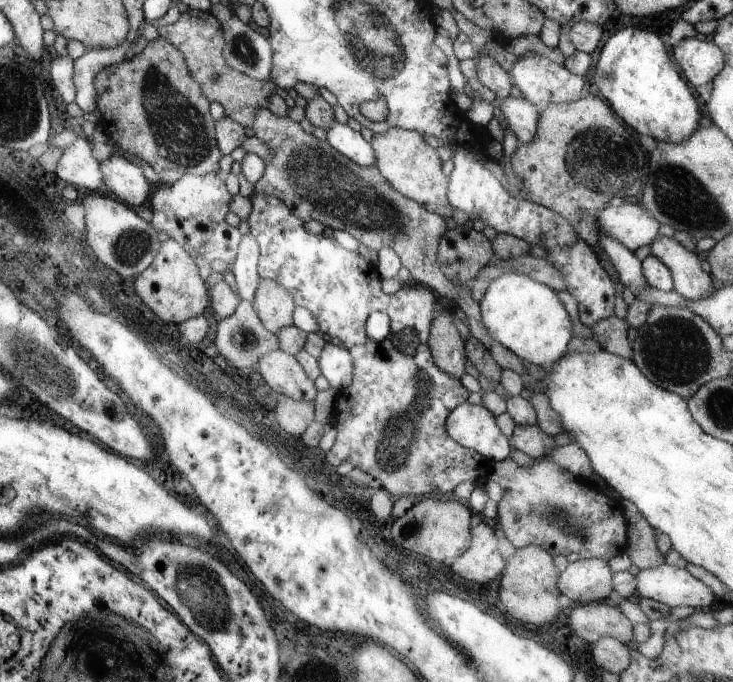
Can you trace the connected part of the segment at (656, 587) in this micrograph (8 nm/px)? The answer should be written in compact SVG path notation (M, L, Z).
M661 564L658 568L644 569L635 576L636 597L652 599L670 608L690 606L710 610L716 594L704 582L696 579L685 568Z

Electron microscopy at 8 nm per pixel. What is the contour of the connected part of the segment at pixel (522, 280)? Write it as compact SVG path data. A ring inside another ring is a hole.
M508 272L494 280L490 280L484 297L480 300L482 324L486 326L488 334L498 340L507 350L516 354L520 359L531 362L536 366L547 366L560 360L566 352L566 344L570 340L570 318L566 308L557 296L557 290L541 281L533 280L520 272Z

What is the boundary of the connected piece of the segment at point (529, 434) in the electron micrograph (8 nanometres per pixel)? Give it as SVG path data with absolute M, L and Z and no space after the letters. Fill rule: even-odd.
M517 425L509 440L513 450L520 450L524 454L542 460L546 454L557 446L554 443L553 435L548 435L540 426Z

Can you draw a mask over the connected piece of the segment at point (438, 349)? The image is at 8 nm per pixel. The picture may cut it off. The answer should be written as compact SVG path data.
M446 308L442 312L442 316L438 316L438 319L434 320L428 343L438 368L442 372L460 379L466 368L468 350L464 350L464 340L454 324L452 315L453 313Z

